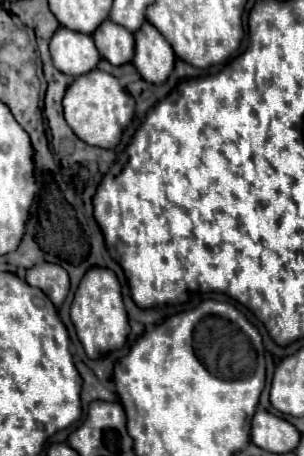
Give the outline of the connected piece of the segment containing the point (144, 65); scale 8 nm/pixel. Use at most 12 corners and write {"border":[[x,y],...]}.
{"border":[[150,22],[134,32],[132,64],[146,82],[164,84],[176,62]]}

